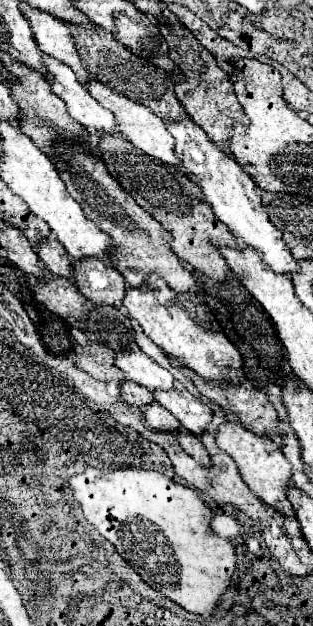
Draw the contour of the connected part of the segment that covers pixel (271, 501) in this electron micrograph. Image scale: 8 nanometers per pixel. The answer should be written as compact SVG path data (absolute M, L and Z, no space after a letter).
M225 422L225 424L221 424L217 428L215 440L217 440L217 446L235 460L235 464L237 464L237 468L241 472L243 482L249 486L249 490L259 500L263 500L267 506L275 508L279 514L283 514L287 518L295 518L295 510L293 510L291 502L287 500L287 488L289 488L289 478L291 478L291 464L287 462L287 458L283 456L279 444L271 436L259 436L259 434L249 432L241 424Z

